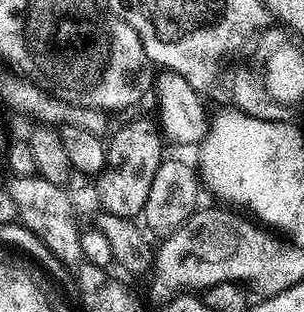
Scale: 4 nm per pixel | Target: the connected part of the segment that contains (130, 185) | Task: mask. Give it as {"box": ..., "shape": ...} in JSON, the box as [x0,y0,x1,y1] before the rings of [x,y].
{"box":[98,117,165,219],"shape":[[[139,117],[136,121],[127,121],[119,130],[110,134],[107,146],[107,165],[98,176],[99,201],[108,213],[135,219],[145,207],[145,199],[149,199],[149,186],[153,184],[153,175],[157,175],[157,167],[165,160],[163,153],[164,138],[161,129],[153,120]]]}

